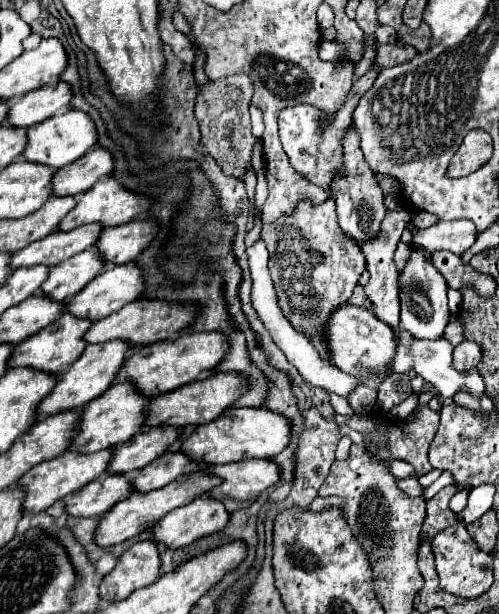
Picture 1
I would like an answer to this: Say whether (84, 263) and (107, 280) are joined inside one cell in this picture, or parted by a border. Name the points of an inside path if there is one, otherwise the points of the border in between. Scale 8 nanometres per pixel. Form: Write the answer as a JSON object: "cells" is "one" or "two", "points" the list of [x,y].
{"cells":"two","points":[[65,302],[69,301],[76,293],[83,291],[84,287],[87,287],[88,283],[96,275],[102,273],[107,266]]}

